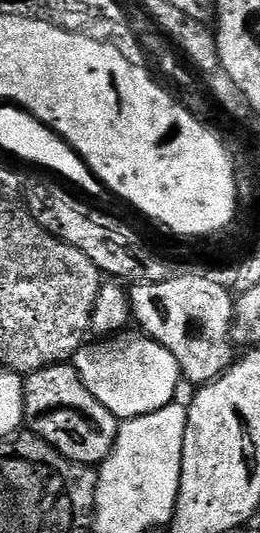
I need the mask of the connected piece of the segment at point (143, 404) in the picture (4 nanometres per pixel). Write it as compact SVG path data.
M128 334L104 337L96 341L100 343L85 342L74 356L75 369L86 389L121 421L162 409L177 398L176 386L182 383L180 366L170 349L143 334Z

